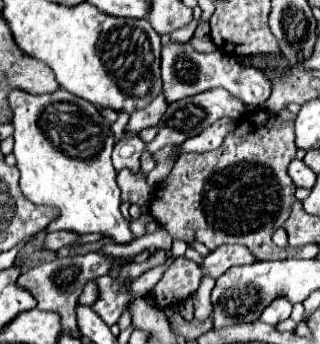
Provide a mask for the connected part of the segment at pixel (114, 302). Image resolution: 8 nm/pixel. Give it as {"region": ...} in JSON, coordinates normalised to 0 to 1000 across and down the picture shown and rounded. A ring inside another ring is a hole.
{"region":[[[491,724],[459,759],[447,765],[403,765],[372,788],[372,805],[347,805],[347,799],[322,799],[297,811],[297,828],[309,840],[309,863],[291,881],[291,898],[316,916],[316,927],[334,945],[366,939],[366,927],[378,922],[378,910],[397,898],[403,875],[416,869],[409,858],[409,817],[422,805],[434,805],[441,794],[509,770],[516,765],[516,730]]]}

